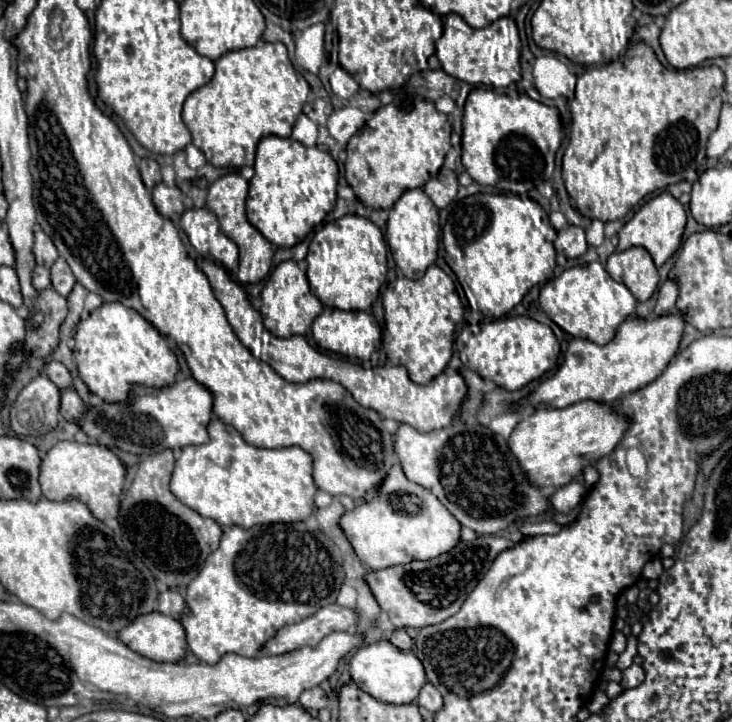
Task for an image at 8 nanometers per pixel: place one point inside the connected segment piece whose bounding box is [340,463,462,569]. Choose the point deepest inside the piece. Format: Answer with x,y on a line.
382,535

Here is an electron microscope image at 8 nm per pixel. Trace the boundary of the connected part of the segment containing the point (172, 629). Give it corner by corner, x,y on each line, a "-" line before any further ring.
158,611
140,615
118,633
132,651
158,663
178,663
186,655
186,633
180,621

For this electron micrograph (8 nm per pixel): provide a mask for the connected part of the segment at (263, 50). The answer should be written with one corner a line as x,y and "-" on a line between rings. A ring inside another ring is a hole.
259,40
250,49
230,51
214,61
216,73
210,83
196,89
188,95
184,101
182,119
192,133
192,143
206,155
208,163
214,167
252,167
254,165
254,153
258,141
266,135
278,135
278,137
290,137
296,117
302,113
302,107
308,99
310,85
306,79
294,69
294,65
288,59
286,45
284,43
272,43

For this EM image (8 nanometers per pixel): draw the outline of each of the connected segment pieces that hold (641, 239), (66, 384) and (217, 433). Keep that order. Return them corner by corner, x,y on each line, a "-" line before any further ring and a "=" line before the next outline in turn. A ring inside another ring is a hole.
664,191
656,197
652,197
650,201
646,201
634,213
634,217
620,229
620,233
618,233
618,237
620,237
618,251
624,251
624,249
636,247
636,245
644,247
652,255
656,267
660,267
678,251
678,247
682,243
684,227
686,227
686,211
684,211
682,203
676,197
672,197
668,191
=
50,361
50,363
46,365
46,371
48,371
48,377
50,377
60,389
72,389
72,387
74,387
74,385
72,385
72,375
70,375
70,371
68,371
62,363
=
216,415
208,425
210,441
204,445
190,445
182,449
176,469
172,473
170,491
190,509
198,511
202,517
212,517
218,525
238,525
254,527
264,523
296,523
306,521
314,513
316,485
312,479
312,457
300,447
280,447
264,449
246,443
240,433
220,421

